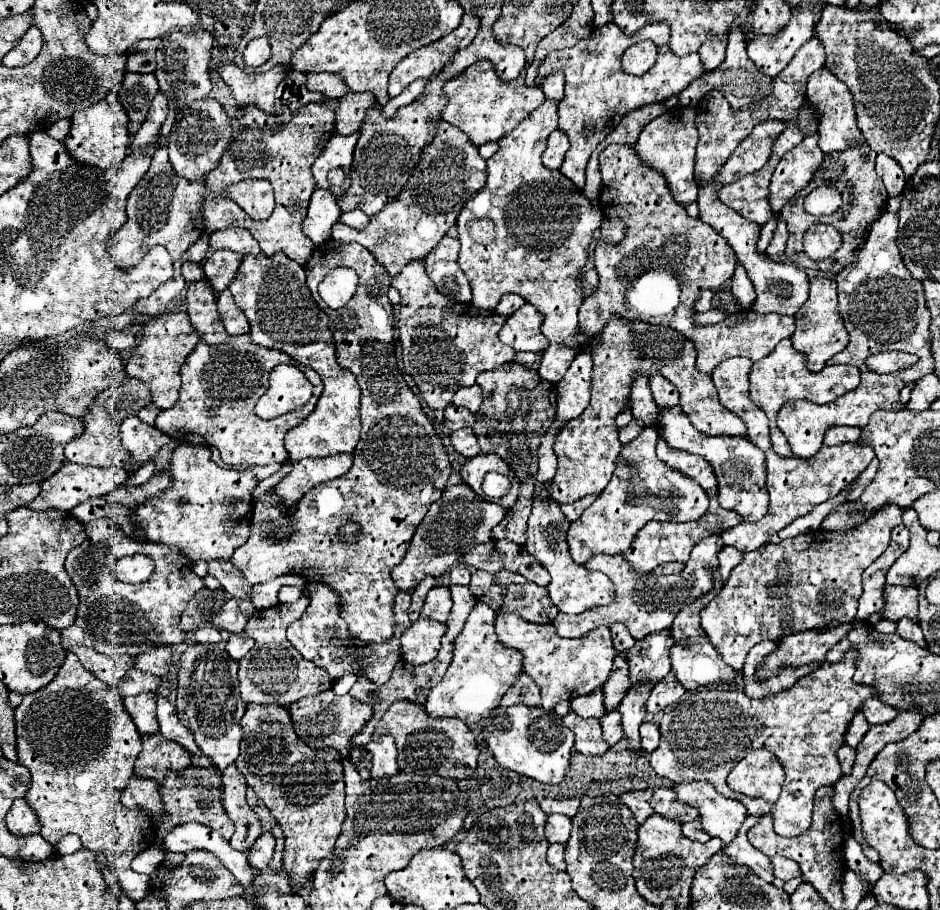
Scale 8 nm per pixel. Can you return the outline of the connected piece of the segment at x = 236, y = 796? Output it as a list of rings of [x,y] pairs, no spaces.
[[[229,765],[223,773],[223,807],[229,815],[229,819],[235,825],[235,833],[231,837],[231,847],[237,851],[247,851],[251,845],[261,837],[263,829],[259,819],[253,815],[251,807],[245,801],[245,777],[237,771],[235,765]]]

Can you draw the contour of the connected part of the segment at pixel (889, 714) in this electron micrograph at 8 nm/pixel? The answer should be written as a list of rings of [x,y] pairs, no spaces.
[[[877,697],[867,699],[865,703],[861,703],[859,707],[867,719],[869,725],[883,725],[883,723],[891,723],[897,717],[897,711],[893,711],[893,707],[881,703]]]

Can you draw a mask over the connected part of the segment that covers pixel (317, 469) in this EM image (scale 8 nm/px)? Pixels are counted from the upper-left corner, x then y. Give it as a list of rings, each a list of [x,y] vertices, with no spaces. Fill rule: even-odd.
[[[337,453],[323,459],[303,459],[301,463],[293,463],[293,471],[275,487],[275,491],[279,497],[283,497],[285,507],[291,509],[309,489],[345,475],[351,469],[351,463],[351,453]]]

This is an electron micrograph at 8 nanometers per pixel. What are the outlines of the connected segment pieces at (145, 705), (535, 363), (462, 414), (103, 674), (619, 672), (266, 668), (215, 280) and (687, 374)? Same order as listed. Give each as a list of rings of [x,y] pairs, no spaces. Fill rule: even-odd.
[[[135,695],[135,697],[125,697],[123,699],[127,713],[133,717],[137,731],[141,735],[151,735],[159,731],[159,723],[155,717],[157,709],[157,695]]]
[[[543,352],[539,353],[515,353],[513,361],[527,367],[529,371],[537,371],[539,369],[539,363],[541,363]]]
[[[451,405],[449,409],[445,409],[445,425],[451,431],[463,429],[463,427],[473,427],[473,423],[475,423],[475,415],[469,409],[455,407],[455,405]]]
[[[77,647],[75,655],[85,665],[85,669],[89,669],[93,675],[97,675],[103,683],[111,687],[117,687],[119,681],[125,677],[125,673],[131,671],[135,665],[135,659],[131,655],[109,657],[93,651],[91,647]]]
[[[619,653],[613,661],[613,669],[611,675],[603,687],[605,691],[605,707],[607,711],[613,711],[619,707],[621,699],[627,695],[631,683],[629,683],[629,665],[627,665],[627,657],[623,653]]]
[[[303,593],[303,597],[291,605],[277,603],[275,607],[269,607],[265,611],[255,611],[253,617],[247,621],[243,635],[253,637],[255,645],[251,651],[239,661],[239,691],[245,703],[259,703],[259,705],[291,705],[293,701],[299,701],[307,695],[319,695],[325,689],[331,687],[331,679],[321,667],[305,661],[299,651],[285,639],[287,627],[297,621],[305,609],[309,607],[309,597]]]
[[[215,251],[203,263],[205,277],[217,293],[223,293],[229,287],[229,283],[235,279],[237,269],[241,265],[241,259],[243,259],[243,255],[237,255],[233,251]]]
[[[609,319],[605,331],[599,335],[601,343],[591,347],[591,357],[593,357],[593,377],[591,377],[591,403],[589,407],[573,421],[565,423],[557,437],[555,437],[555,455],[559,459],[559,467],[553,479],[553,487],[551,487],[551,497],[557,503],[573,503],[585,495],[591,493],[601,493],[607,483],[611,481],[613,469],[615,469],[615,459],[621,451],[621,443],[617,439],[617,427],[615,427],[615,417],[617,413],[621,413],[625,409],[625,405],[629,403],[629,383],[631,383],[631,375],[633,373],[641,373],[641,375],[651,375],[653,371],[661,373],[663,377],[667,377],[679,391],[681,395],[681,407],[687,413],[689,421],[693,423],[693,427],[701,433],[707,435],[741,435],[745,437],[745,423],[731,413],[729,409],[725,409],[719,403],[717,397],[717,389],[711,381],[709,373],[701,373],[695,367],[695,359],[697,359],[697,351],[693,347],[693,343],[683,337],[681,333],[675,333],[669,327],[653,327],[647,323],[633,323],[627,319]]]

